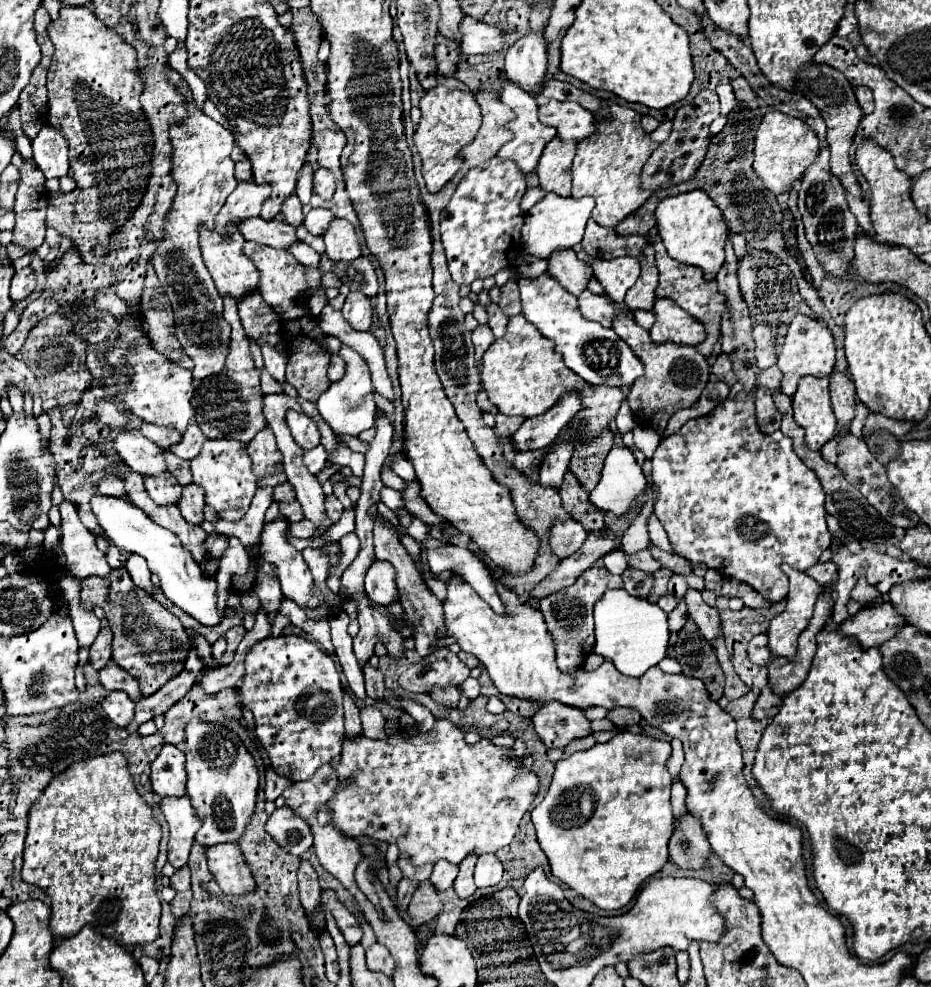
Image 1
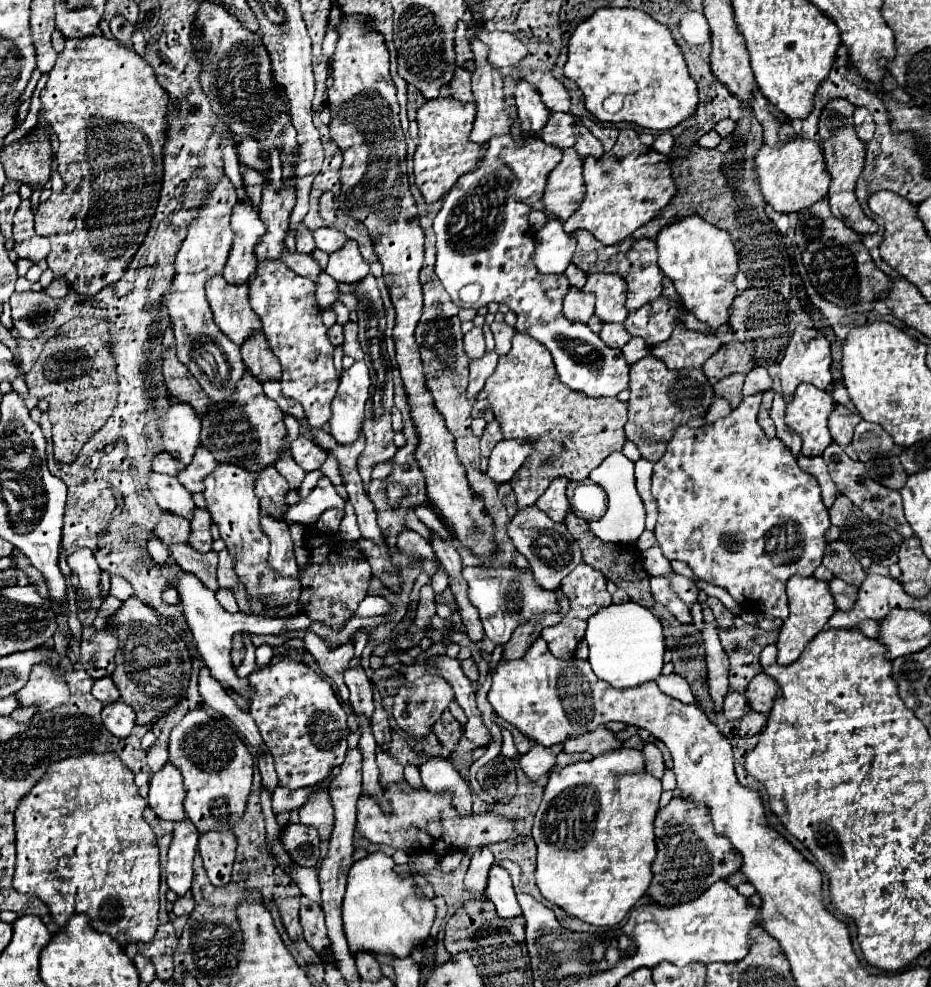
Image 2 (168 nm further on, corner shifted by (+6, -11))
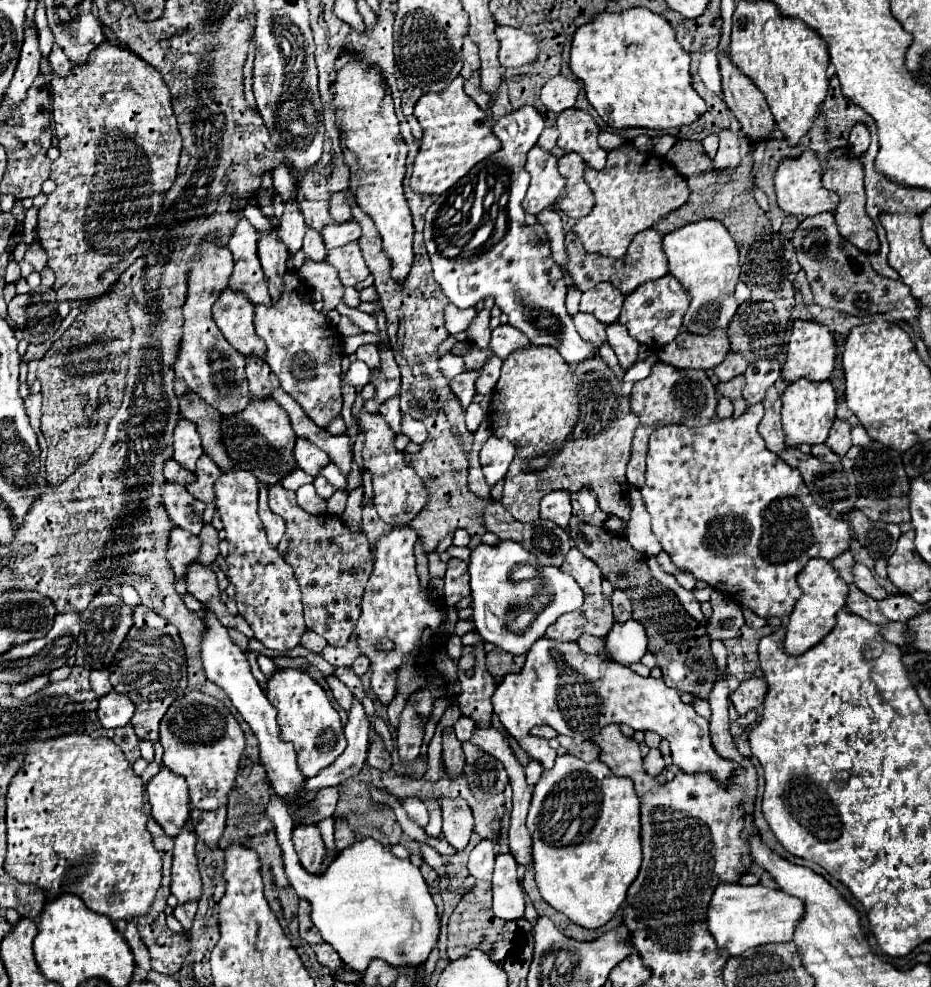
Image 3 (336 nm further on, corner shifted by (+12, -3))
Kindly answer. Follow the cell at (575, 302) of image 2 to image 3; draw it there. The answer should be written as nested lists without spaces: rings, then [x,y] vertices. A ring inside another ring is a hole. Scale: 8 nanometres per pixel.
[[[578,312],[574,316],[574,324],[576,324],[576,330],[580,332],[580,336],[584,340],[588,340],[596,350],[600,350],[602,344],[606,344],[606,326],[600,324],[596,318],[592,318],[590,314]]]

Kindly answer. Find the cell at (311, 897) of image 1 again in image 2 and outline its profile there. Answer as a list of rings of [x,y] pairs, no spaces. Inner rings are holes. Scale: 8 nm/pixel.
[[[306,896],[300,898],[300,924],[304,930],[306,942],[316,952],[324,952],[330,946],[330,940],[326,936],[326,926],[324,926],[324,912],[320,904],[308,900]]]

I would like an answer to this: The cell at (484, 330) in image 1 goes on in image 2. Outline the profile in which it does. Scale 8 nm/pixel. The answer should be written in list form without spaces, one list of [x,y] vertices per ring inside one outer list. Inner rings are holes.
[[[486,352],[482,358],[476,358],[470,362],[470,384],[468,384],[468,396],[476,396],[486,378],[494,372],[498,362],[498,354],[496,352]]]

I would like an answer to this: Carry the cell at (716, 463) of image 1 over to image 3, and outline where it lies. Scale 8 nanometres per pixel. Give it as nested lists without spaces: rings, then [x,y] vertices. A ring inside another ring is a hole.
[[[754,404],[754,406],[750,406],[750,408],[748,408],[748,410],[746,410],[740,418],[726,418],[726,420],[718,420],[718,418],[716,418],[716,420],[712,420],[708,426],[702,426],[702,428],[688,428],[688,426],[684,426],[684,424],[670,424],[670,426],[656,428],[656,430],[652,432],[652,436],[650,436],[650,444],[648,444],[648,456],[646,456],[646,486],[644,486],[644,488],[640,488],[640,494],[642,494],[642,500],[644,500],[644,506],[646,506],[648,514],[650,514],[650,518],[652,518],[652,534],[658,538],[658,542],[662,544],[662,550],[664,550],[664,552],[672,558],[672,562],[674,562],[674,566],[676,566],[678,570],[682,570],[682,572],[690,572],[696,580],[706,582],[708,586],[712,586],[712,588],[714,588],[714,590],[718,590],[718,592],[724,592],[726,596],[736,596],[736,602],[738,602],[742,608],[748,608],[748,610],[752,610],[754,614],[758,614],[758,616],[762,616],[762,618],[770,618],[770,616],[784,618],[784,616],[788,616],[788,614],[792,612],[792,608],[794,608],[796,600],[802,596],[800,586],[796,584],[796,576],[798,576],[798,572],[800,572],[800,570],[806,566],[806,562],[808,562],[808,560],[812,560],[812,558],[826,558],[826,560],[834,560],[836,556],[840,556],[840,554],[844,554],[846,550],[850,550],[852,530],[850,530],[850,524],[848,524],[846,520],[842,520],[842,518],[832,518],[828,510],[820,508],[820,506],[812,500],[812,496],[810,496],[810,492],[808,492],[808,488],[806,488],[806,484],[804,484],[804,480],[802,480],[800,472],[798,472],[798,470],[794,470],[794,468],[790,468],[784,460],[780,460],[780,456],[778,456],[778,454],[774,454],[774,452],[770,452],[770,450],[766,448],[766,444],[764,444],[764,440],[762,440],[762,436],[758,434],[758,424],[760,424],[762,416],[764,416],[764,406],[762,406],[762,404]]]

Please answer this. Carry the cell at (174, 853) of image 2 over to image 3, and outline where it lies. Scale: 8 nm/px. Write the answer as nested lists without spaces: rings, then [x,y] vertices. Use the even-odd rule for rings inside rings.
[[[182,830],[174,838],[174,862],[172,862],[172,894],[180,904],[190,900],[200,900],[202,880],[196,860],[196,836],[188,830]]]

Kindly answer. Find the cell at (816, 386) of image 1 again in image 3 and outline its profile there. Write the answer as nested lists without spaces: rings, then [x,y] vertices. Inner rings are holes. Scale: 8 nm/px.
[[[804,378],[788,384],[782,394],[782,428],[786,434],[786,446],[800,444],[822,444],[828,438],[832,422],[836,418],[836,394],[832,384],[826,382],[808,382]]]

